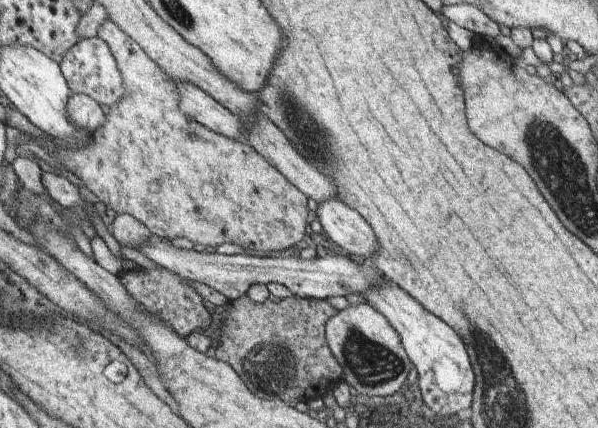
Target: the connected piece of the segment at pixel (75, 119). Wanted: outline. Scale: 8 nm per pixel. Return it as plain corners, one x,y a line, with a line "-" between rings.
72,94
68,101
68,117
74,125
86,127
92,133
105,122
106,113
97,100
86,94

